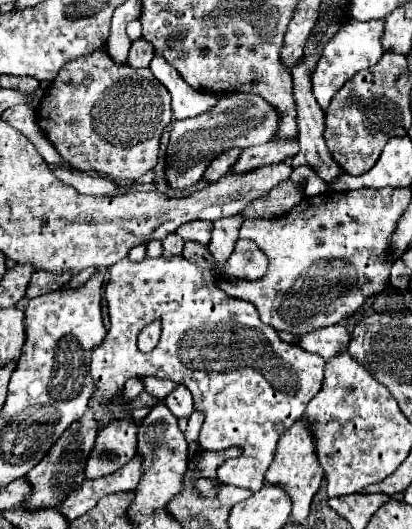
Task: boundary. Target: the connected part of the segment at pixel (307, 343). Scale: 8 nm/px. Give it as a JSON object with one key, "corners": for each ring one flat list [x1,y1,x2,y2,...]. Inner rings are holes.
{"corners":[[338,324,318,328,318,330,312,330,312,332,306,332,306,334,298,336,298,346,300,348,304,348,308,352,314,352,314,354,320,354,326,360,332,358,334,354,338,354,338,350,346,348,348,342,350,342,348,330,344,330]]}

